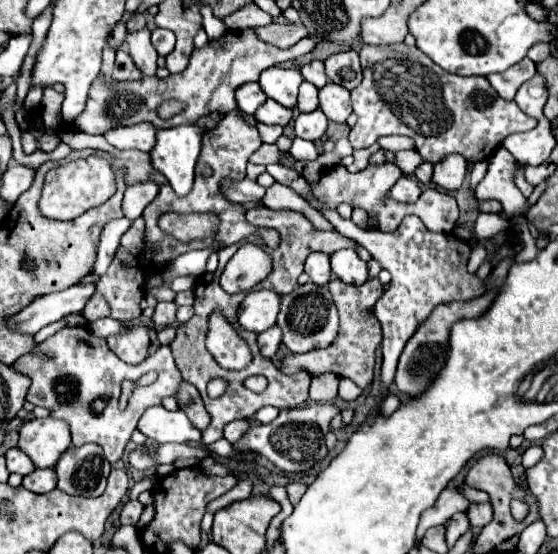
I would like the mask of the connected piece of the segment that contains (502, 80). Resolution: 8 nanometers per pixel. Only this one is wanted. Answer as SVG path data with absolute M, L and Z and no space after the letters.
M526 58L526 60L518 62L516 66L508 68L506 72L502 72L502 74L490 74L490 76L486 76L486 78L488 78L488 82L494 86L494 90L498 92L500 98L512 100L514 94L516 94L516 90L518 90L526 80L530 80L534 74L536 74L536 64L534 64L530 58Z

